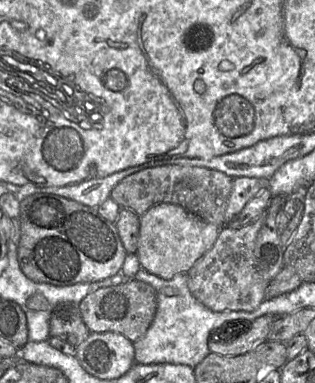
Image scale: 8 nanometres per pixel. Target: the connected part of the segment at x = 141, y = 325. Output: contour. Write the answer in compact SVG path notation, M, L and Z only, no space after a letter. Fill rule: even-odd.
M134 278L114 286L99 288L79 303L81 317L90 332L120 333L133 343L150 327L156 308L156 290L150 284Z

